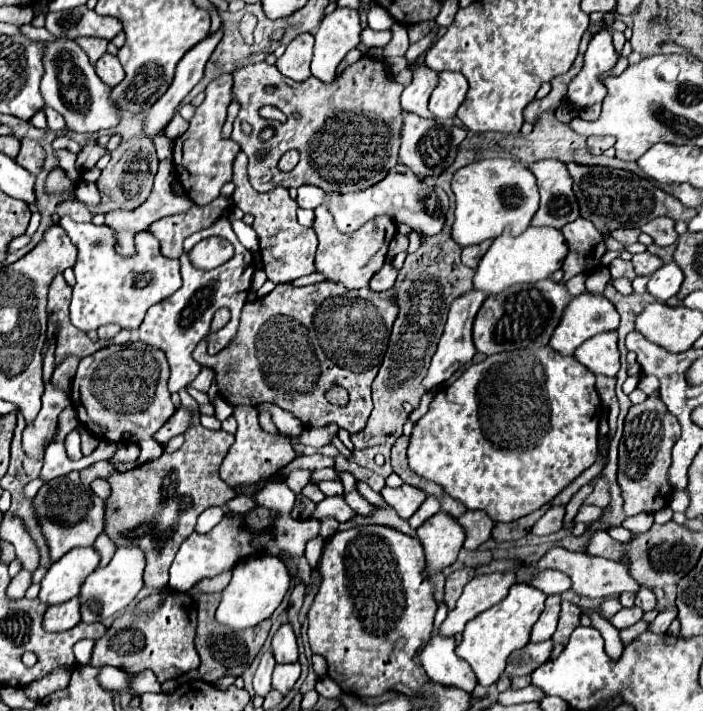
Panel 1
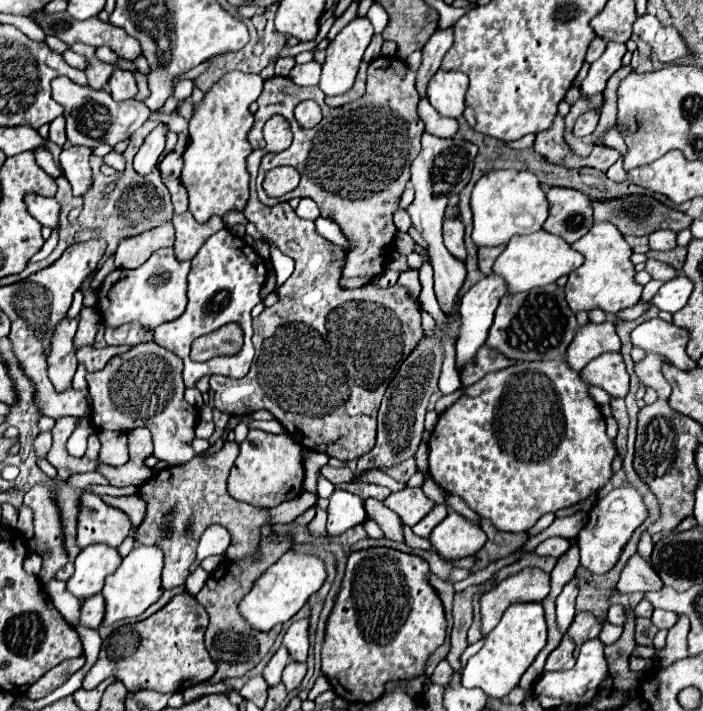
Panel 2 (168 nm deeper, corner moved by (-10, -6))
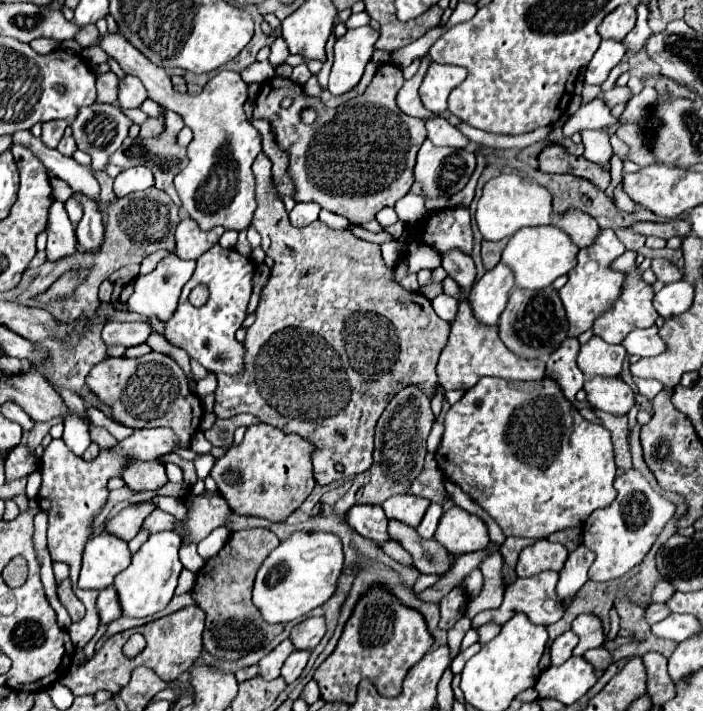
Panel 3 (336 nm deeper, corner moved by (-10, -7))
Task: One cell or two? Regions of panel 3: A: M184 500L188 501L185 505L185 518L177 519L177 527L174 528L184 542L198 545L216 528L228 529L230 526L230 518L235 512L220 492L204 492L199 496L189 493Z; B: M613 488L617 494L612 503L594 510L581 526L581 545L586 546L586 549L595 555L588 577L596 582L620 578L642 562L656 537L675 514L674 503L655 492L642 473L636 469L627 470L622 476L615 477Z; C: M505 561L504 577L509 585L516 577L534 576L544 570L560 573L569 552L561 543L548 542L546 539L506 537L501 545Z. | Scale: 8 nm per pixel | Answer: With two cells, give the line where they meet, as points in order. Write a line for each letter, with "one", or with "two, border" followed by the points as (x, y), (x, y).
A: one
B: one
C: two, border (537, 539), (518, 555), (514, 567), (517, 576)

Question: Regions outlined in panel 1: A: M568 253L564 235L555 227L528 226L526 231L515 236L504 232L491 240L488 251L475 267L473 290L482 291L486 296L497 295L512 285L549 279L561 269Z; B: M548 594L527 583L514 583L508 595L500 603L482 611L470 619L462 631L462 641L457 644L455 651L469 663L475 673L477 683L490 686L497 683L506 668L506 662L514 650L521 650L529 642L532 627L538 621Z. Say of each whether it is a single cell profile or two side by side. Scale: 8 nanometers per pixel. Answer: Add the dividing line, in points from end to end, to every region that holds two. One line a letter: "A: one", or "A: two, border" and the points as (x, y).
A: one
B: one

